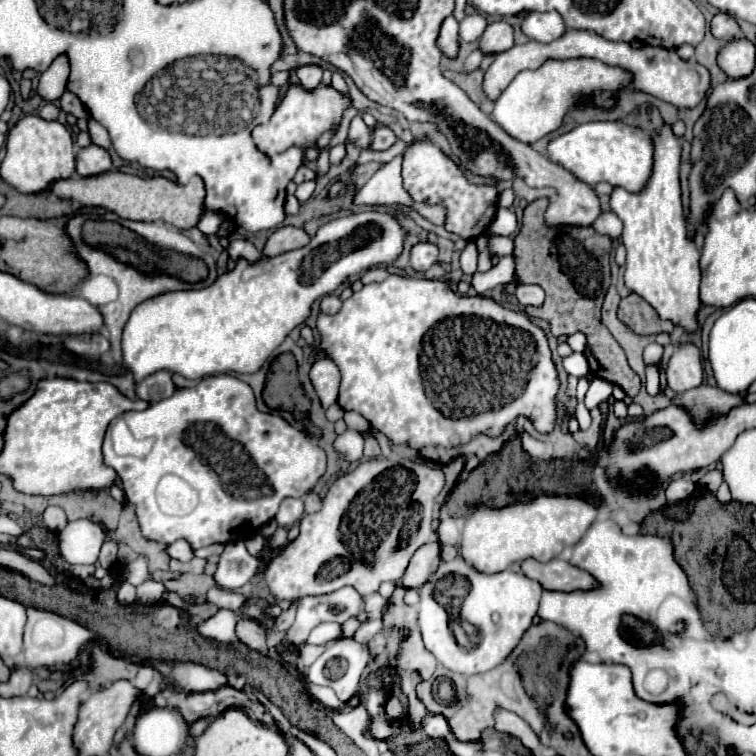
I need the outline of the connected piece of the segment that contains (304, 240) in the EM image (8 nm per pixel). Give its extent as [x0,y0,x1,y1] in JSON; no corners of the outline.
[265,226,309,256]

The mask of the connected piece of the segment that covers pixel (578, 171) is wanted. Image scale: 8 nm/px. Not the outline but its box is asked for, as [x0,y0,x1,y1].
[547,122,653,192]

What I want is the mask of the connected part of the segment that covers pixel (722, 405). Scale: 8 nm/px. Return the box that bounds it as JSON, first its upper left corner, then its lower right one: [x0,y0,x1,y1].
[675,384,743,426]

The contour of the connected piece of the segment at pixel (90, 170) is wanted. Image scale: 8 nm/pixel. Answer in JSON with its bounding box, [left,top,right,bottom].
[77,144,111,176]

